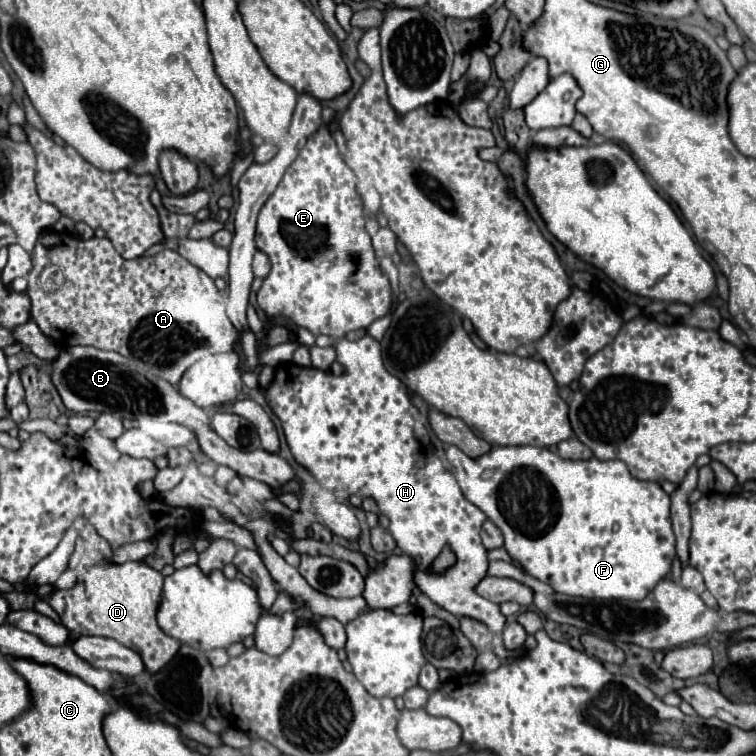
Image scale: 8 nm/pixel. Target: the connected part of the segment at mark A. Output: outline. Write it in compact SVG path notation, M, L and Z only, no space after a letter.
M49 230L39 236L31 258L33 268L27 274L31 316L41 332L59 348L81 344L99 350L113 350L125 358L139 360L151 374L177 386L185 370L199 356L231 352L239 340L239 332L227 318L225 298L217 290L213 278L175 250L161 250L155 256L125 260L107 238L93 236L81 240L77 236L61 236Z

